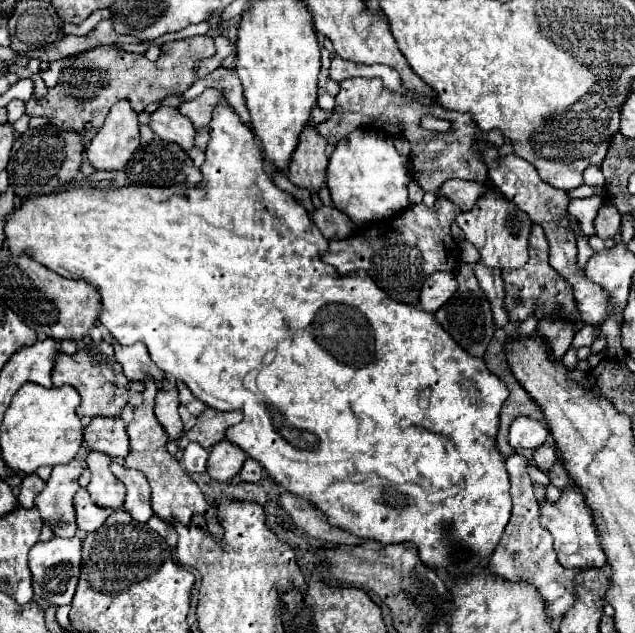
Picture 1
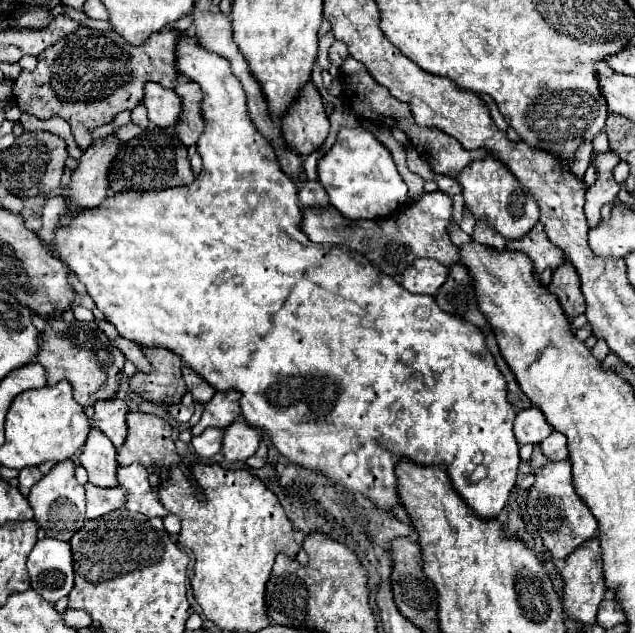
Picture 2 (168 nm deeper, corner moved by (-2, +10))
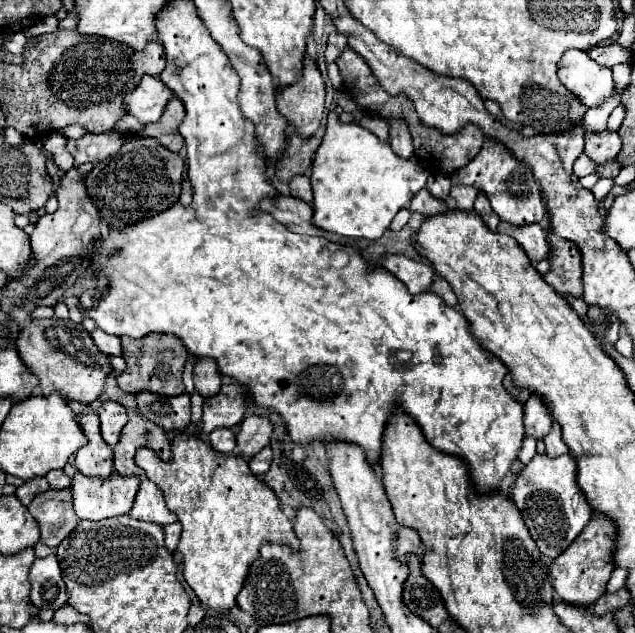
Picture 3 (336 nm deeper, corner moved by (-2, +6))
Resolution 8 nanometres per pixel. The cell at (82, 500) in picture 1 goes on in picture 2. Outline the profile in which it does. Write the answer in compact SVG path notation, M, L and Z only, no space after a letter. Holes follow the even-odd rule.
M85 484L87 492L87 518L99 518L111 510L117 510L125 502L125 490L121 486L115 488L99 488L93 484Z

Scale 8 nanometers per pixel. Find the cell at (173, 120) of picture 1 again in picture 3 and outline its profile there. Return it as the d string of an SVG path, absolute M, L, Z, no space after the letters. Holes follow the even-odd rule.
M143 76L139 86L125 96L125 108L141 124L157 122L173 92L155 76Z

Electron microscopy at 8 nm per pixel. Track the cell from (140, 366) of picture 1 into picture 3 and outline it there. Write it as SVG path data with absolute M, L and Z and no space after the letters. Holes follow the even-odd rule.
M85 318L81 324L89 332L89 336L93 338L93 342L97 344L99 352L105 352L107 356L121 356L121 340L117 336L111 336L107 332L103 332L97 326L97 322L91 320L91 318Z

